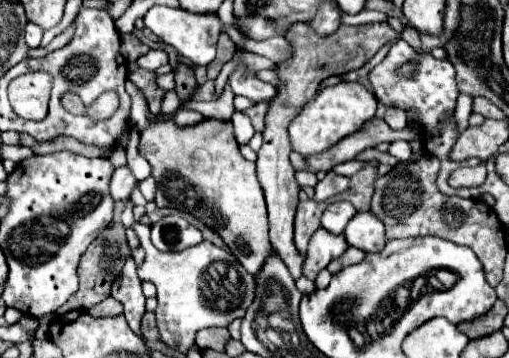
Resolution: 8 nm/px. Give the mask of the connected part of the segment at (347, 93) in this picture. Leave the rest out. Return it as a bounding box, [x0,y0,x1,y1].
[288,82,378,158]

